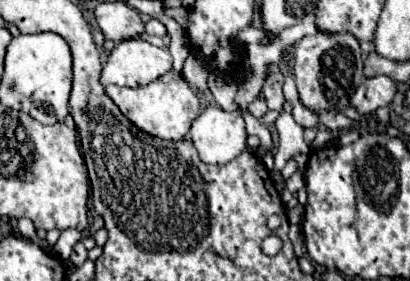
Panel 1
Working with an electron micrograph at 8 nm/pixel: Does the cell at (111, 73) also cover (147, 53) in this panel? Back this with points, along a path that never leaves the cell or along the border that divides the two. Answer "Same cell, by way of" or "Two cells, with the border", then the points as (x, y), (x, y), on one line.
Same cell, by way of (131, 67)

